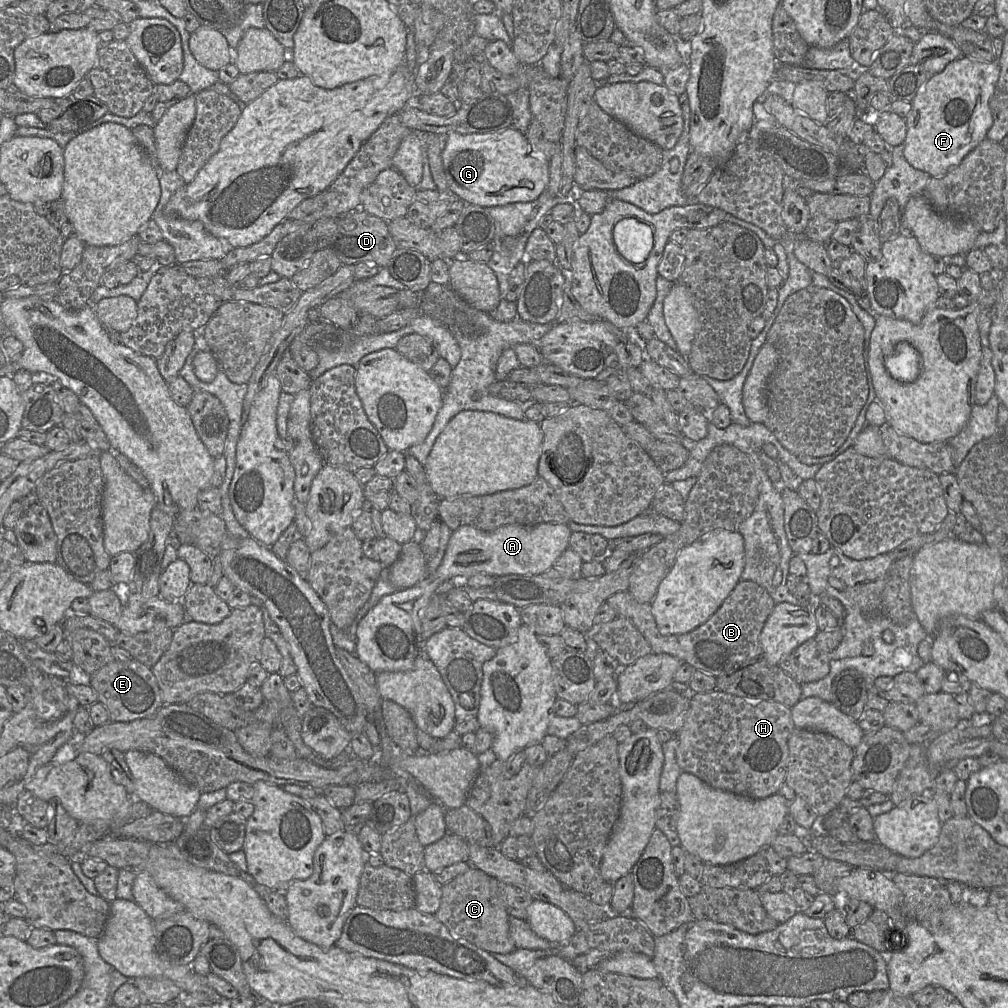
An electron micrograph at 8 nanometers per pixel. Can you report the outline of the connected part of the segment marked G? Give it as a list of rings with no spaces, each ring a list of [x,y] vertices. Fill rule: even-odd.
[[[512,127],[493,133],[448,133],[441,156],[449,188],[468,204],[491,207],[530,202],[549,183],[549,161],[535,154],[526,135]]]

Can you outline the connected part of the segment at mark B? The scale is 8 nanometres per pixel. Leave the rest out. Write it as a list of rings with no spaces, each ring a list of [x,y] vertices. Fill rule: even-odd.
[[[740,580],[719,609],[702,625],[679,635],[662,635],[658,630],[649,603],[639,603],[627,591],[611,595],[607,601],[618,613],[628,619],[645,637],[656,654],[669,654],[695,669],[719,677],[731,674],[761,657],[760,634],[776,603],[765,588],[753,581]]]

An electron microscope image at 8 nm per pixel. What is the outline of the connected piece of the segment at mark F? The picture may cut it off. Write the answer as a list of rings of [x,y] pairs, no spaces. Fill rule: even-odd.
[[[965,55],[960,56],[954,61],[950,62],[943,71],[931,75],[928,81],[922,86],[913,100],[911,101],[911,111],[905,117],[905,122],[907,126],[906,137],[904,140],[904,157],[906,161],[915,169],[921,170],[923,172],[928,173],[931,177],[942,177],[950,172],[952,169],[957,167],[963,158],[974,149],[981,141],[986,138],[987,131],[990,129],[993,123],[993,118],[990,110],[990,99],[993,96],[997,81],[999,79],[1000,74],[1000,66],[997,61],[993,61],[991,63],[982,62],[974,60]]]

